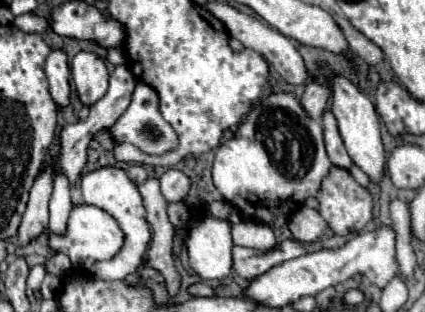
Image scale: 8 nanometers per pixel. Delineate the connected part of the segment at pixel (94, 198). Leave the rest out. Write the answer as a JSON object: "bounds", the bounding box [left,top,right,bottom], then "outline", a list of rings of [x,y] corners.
{"bounds":[80,166,150,282],"outline":[[[106,166],[106,168],[98,168],[94,172],[88,172],[82,178],[80,188],[82,188],[82,194],[84,194],[84,202],[94,204],[94,206],[106,210],[110,216],[114,216],[118,220],[118,226],[122,228],[122,232],[125,234],[123,247],[118,254],[112,260],[96,262],[92,266],[90,274],[94,278],[100,278],[100,280],[106,280],[106,282],[124,280],[128,274],[136,271],[140,265],[140,260],[142,260],[142,254],[145,254],[148,242],[150,242],[150,228],[148,228],[148,222],[146,222],[146,210],[142,206],[142,196],[138,192],[136,184],[128,178],[126,170],[116,168],[116,166]]]}

